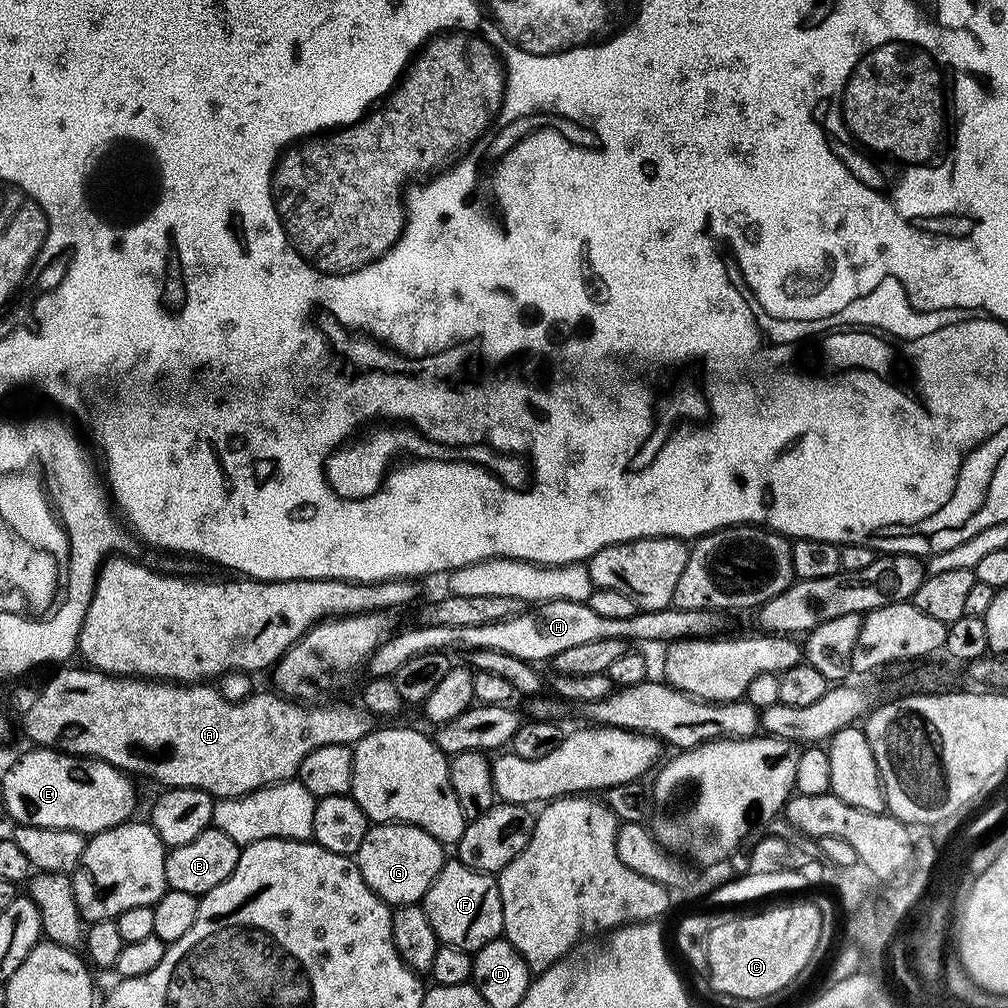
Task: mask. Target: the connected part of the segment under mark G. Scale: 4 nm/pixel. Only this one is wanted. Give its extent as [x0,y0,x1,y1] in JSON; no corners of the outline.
[354,823,446,906]

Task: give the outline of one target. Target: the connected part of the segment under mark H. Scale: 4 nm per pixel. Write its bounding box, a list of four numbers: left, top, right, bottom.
[366,600,721,678]

